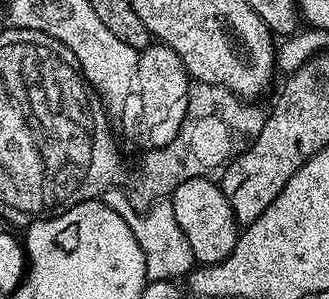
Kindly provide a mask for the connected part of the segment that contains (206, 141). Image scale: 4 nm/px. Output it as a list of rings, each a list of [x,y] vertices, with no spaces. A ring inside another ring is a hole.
[[[191,81],[188,92],[188,108],[184,120],[180,124],[180,132],[166,146],[147,149],[142,158],[142,171],[138,174],[138,186],[142,194],[149,200],[158,200],[163,196],[173,195],[174,189],[184,180],[193,178],[217,179],[230,162],[231,158],[242,153],[248,143],[260,136],[260,128],[266,123],[266,114],[258,111],[254,104],[247,104],[237,94],[225,86],[213,86],[207,82]]]

